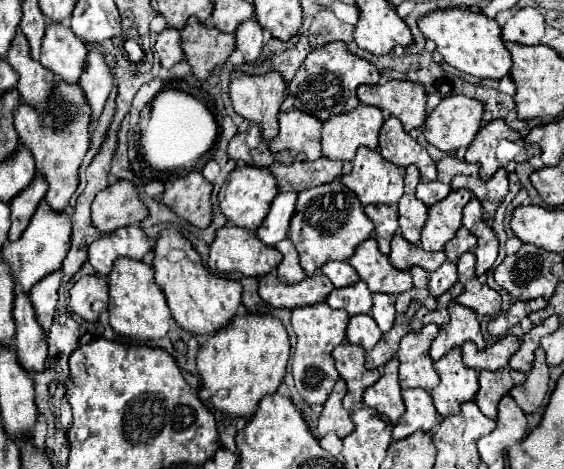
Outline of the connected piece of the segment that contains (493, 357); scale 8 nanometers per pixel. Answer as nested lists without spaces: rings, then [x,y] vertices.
[[[514,334],[500,338],[496,344],[478,350],[474,342],[466,342],[462,346],[462,360],[466,366],[474,370],[498,370],[504,368],[510,356],[520,348],[520,340]]]

